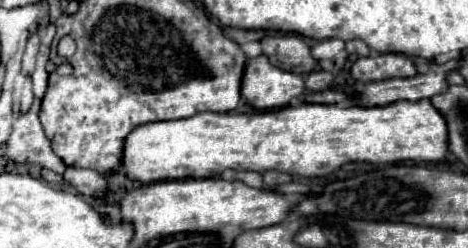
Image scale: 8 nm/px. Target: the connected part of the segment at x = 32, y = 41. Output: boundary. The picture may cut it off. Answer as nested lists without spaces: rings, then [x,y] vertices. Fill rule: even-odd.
[[[31,35],[29,41],[27,41],[27,47],[25,47],[23,67],[21,67],[21,71],[23,71],[25,75],[33,73],[33,69],[35,69],[35,57],[37,57],[37,51],[39,51],[39,35]]]

